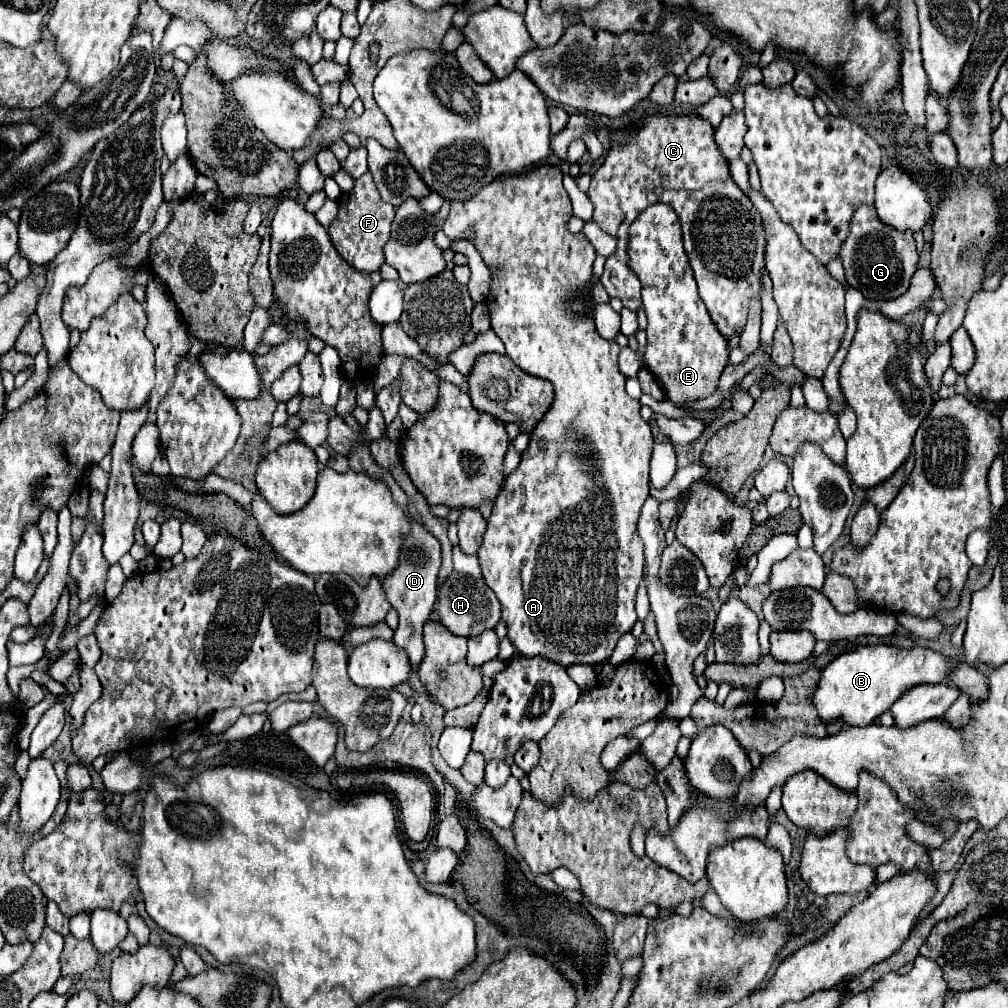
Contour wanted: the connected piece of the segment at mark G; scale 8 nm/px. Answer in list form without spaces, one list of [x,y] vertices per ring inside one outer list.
[[[861,204],[849,222],[849,234],[841,244],[839,260],[843,262],[849,286],[859,288],[867,300],[893,300],[909,290],[919,256],[915,250],[913,232],[899,232],[891,226],[885,226],[877,218],[873,206]]]

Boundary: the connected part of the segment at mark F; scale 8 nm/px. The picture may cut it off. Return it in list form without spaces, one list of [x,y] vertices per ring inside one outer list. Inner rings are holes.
[[[365,172],[361,178],[357,178],[355,188],[341,196],[339,214],[337,214],[337,218],[333,220],[333,224],[329,226],[327,232],[329,232],[329,238],[335,244],[337,252],[343,256],[343,260],[347,264],[357,268],[359,272],[371,274],[371,272],[379,270],[381,264],[385,262],[383,246],[389,240],[393,216],[395,216],[393,206],[387,206],[381,200],[371,174]]]

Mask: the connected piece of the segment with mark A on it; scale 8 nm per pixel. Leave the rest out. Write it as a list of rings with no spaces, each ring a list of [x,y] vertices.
[[[537,166],[529,172],[517,174],[517,176],[499,176],[495,178],[489,186],[481,186],[473,198],[467,202],[453,202],[449,216],[443,224],[443,232],[449,240],[461,240],[465,232],[471,232],[473,236],[469,242],[479,250],[485,266],[491,272],[491,288],[485,304],[489,306],[489,316],[491,316],[491,326],[495,334],[503,340],[507,348],[507,356],[527,374],[549,380],[555,388],[555,400],[549,408],[549,412],[543,416],[543,420],[537,424],[537,428],[529,436],[529,446],[521,454],[519,466],[505,478],[501,492],[493,504],[493,514],[487,520],[487,530],[483,536],[483,544],[479,548],[479,564],[483,572],[485,584],[493,590],[499,602],[501,602],[501,614],[503,622],[507,624],[507,638],[511,640],[513,648],[521,656],[543,656],[553,662],[559,662],[561,666],[573,666],[573,664],[603,664],[609,660],[609,654],[613,654],[617,640],[625,634],[631,632],[633,624],[637,622],[635,616],[635,592],[637,586],[641,584],[643,576],[643,542],[637,536],[637,518],[641,512],[643,502],[649,496],[649,460],[653,454],[653,434],[649,422],[645,422],[639,414],[639,400],[633,400],[625,392],[625,376],[619,372],[617,366],[617,356],[619,356],[619,346],[615,340],[605,340],[597,334],[595,322],[593,322],[593,312],[585,310],[585,306],[591,300],[591,278],[593,278],[593,262],[595,262],[595,248],[593,244],[585,238],[585,234],[571,234],[567,230],[567,220],[573,216],[571,212],[571,202],[569,196],[563,188],[563,172],[557,166]]]

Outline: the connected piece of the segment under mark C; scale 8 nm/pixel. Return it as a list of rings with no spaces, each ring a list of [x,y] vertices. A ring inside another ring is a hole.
[[[649,114],[645,116],[637,128],[625,124],[617,128],[619,134],[625,134],[623,142],[611,142],[605,162],[593,174],[587,196],[593,202],[593,222],[597,222],[607,234],[619,240],[617,250],[605,262],[605,272],[601,282],[607,294],[613,298],[621,298],[623,306],[629,310],[641,308],[641,282],[633,270],[629,270],[629,226],[637,220],[637,214],[647,210],[653,204],[667,204],[675,210],[683,228],[685,252],[689,256],[689,264],[695,272],[695,280],[699,286],[699,296],[705,302],[713,322],[721,330],[725,338],[741,332],[747,320],[747,306],[751,298],[761,294],[759,274],[761,266],[765,266],[765,232],[761,226],[761,216],[751,204],[751,200],[739,190],[729,174],[727,158],[721,158],[721,150],[717,150],[713,142],[713,126],[705,122],[705,118],[697,118],[697,114]]]

